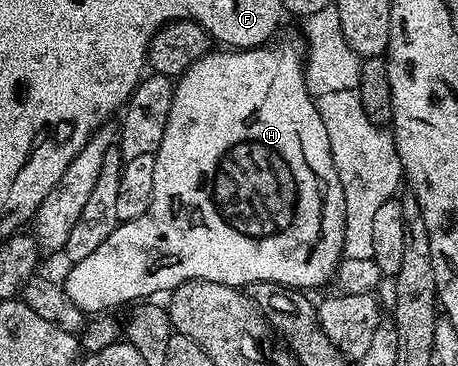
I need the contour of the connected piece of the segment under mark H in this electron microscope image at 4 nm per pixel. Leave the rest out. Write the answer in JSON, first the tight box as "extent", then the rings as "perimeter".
{"extent":[64,42,346,314],"perimeter":[[[270,42],[270,43],[267,43],[267,44],[266,44],[266,45],[265,45],[265,46],[259,46],[259,47],[257,47],[257,48],[243,48],[243,49],[241,49],[241,50],[218,50],[218,51],[222,51],[222,52],[217,52],[217,50],[211,50],[211,51],[209,51],[209,52],[207,52],[207,53],[206,53],[206,55],[205,55],[205,56],[202,56],[202,57],[201,57],[201,58],[200,58],[200,59],[198,59],[198,61],[197,61],[197,62],[195,62],[195,63],[194,63],[194,64],[193,64],[193,65],[192,65],[192,66],[188,66],[188,70],[187,70],[187,71],[186,71],[186,73],[185,73],[185,74],[184,74],[184,75],[182,75],[182,76],[179,76],[179,77],[177,77],[177,80],[176,80],[176,83],[175,83],[175,85],[174,85],[174,97],[173,97],[173,98],[172,98],[172,110],[171,110],[171,111],[170,111],[170,113],[169,113],[169,114],[168,114],[168,126],[167,126],[167,127],[166,127],[166,129],[165,129],[165,130],[164,130],[164,138],[163,138],[163,139],[162,139],[162,141],[161,141],[161,142],[160,142],[160,146],[159,146],[159,147],[158,147],[158,151],[157,151],[157,152],[155,152],[155,153],[153,153],[153,158],[154,158],[154,169],[153,169],[153,170],[152,170],[152,202],[151,202],[151,203],[150,203],[150,205],[149,205],[149,206],[148,206],[148,210],[147,210],[147,211],[146,211],[146,212],[145,212],[145,213],[144,213],[144,214],[140,214],[140,218],[132,218],[132,219],[131,219],[131,220],[124,220],[124,221],[121,221],[121,223],[119,223],[119,226],[118,226],[118,228],[117,228],[117,229],[116,229],[116,230],[112,230],[112,234],[108,234],[108,238],[104,238],[104,242],[100,242],[100,246],[96,246],[96,250],[92,250],[92,254],[88,254],[88,258],[80,258],[80,262],[76,262],[76,263],[75,263],[75,264],[70,264],[70,265],[69,265],[69,267],[67,267],[67,269],[68,269],[68,270],[67,270],[67,272],[66,272],[66,282],[65,282],[65,281],[64,281],[64,289],[65,289],[65,294],[66,294],[66,296],[67,296],[67,297],[68,297],[68,298],[69,298],[69,299],[70,299],[70,300],[71,300],[71,302],[73,302],[73,303],[74,303],[74,304],[75,304],[75,306],[76,306],[76,307],[78,307],[78,308],[79,308],[79,310],[80,310],[80,311],[82,311],[82,313],[85,313],[85,314],[102,314],[102,313],[105,313],[105,312],[106,312],[106,311],[107,311],[107,310],[114,310],[114,309],[110,309],[110,308],[118,308],[118,307],[120,307],[120,306],[121,306],[121,304],[126,304],[126,305],[125,305],[125,306],[130,306],[130,305],[133,305],[133,304],[134,304],[134,303],[135,303],[135,302],[142,302],[142,301],[145,301],[145,300],[146,300],[146,299],[147,299],[147,298],[154,298],[154,297],[157,297],[157,296],[154,296],[154,295],[156,295],[156,294],[157,294],[157,292],[163,292],[163,294],[166,294],[166,293],[169,293],[169,292],[170,292],[170,291],[171,291],[171,290],[173,290],[173,289],[175,289],[175,288],[178,288],[178,287],[179,287],[179,286],[181,286],[181,284],[187,284],[187,282],[189,282],[189,280],[207,280],[207,281],[208,281],[208,282],[220,282],[220,283],[221,283],[221,284],[223,284],[223,285],[224,285],[224,286],[228,286],[228,287],[229,287],[229,288],[237,288],[237,289],[239,289],[239,290],[242,290],[242,289],[245,289],[245,288],[246,288],[246,287],[247,287],[247,286],[249,286],[249,285],[252,285],[252,284],[259,284],[259,283],[260,283],[260,282],[272,282],[272,283],[273,283],[273,284],[276,284],[276,285],[279,285],[279,286],[281,286],[281,287],[283,287],[283,288],[296,288],[296,289],[299,289],[299,290],[311,290],[311,289],[310,289],[310,288],[318,288],[318,287],[320,287],[320,286],[321,286],[321,284],[326,284],[326,283],[327,283],[327,284],[328,284],[328,285],[329,285],[329,284],[330,284],[330,283],[331,283],[331,281],[333,281],[333,278],[334,278],[334,271],[335,271],[335,270],[336,270],[336,269],[338,269],[338,262],[339,262],[339,260],[341,260],[341,259],[342,259],[342,257],[343,257],[343,255],[344,255],[344,253],[343,253],[343,251],[342,251],[342,243],[343,243],[343,242],[344,242],[344,226],[345,226],[345,225],[346,225],[346,207],[345,207],[345,206],[344,206],[344,190],[343,190],[343,189],[342,189],[342,183],[341,183],[341,182],[340,182],[340,178],[339,178],[339,177],[338,177],[338,175],[337,175],[337,174],[336,174],[336,166],[335,166],[335,165],[334,165],[334,163],[333,163],[333,162],[332,162],[332,150],[331,150],[331,149],[330,149],[330,143],[329,143],[329,142],[328,142],[328,130],[324,130],[324,122],[323,122],[323,121],[322,121],[322,119],[321,119],[321,118],[320,118],[320,114],[319,114],[319,113],[318,113],[318,105],[317,105],[317,103],[316,103],[316,100],[315,100],[315,97],[312,97],[312,96],[310,96],[310,95],[309,95],[309,94],[308,94],[308,90],[307,90],[307,89],[306,89],[306,73],[305,73],[305,71],[304,71],[304,56],[303,56],[303,53],[302,53],[302,52],[301,52],[301,51],[300,51],[300,48],[299,48],[299,45],[298,45],[298,48],[297,48],[297,46],[296,46],[296,45],[294,45],[294,44],[274,44],[274,43],[275,43],[275,42]]]}

